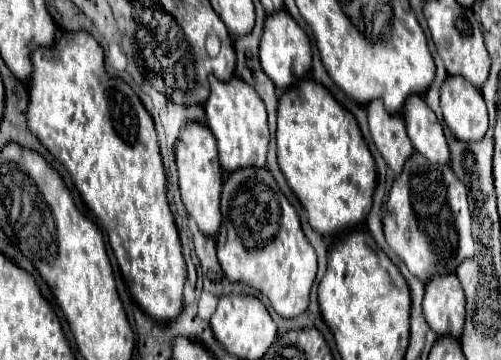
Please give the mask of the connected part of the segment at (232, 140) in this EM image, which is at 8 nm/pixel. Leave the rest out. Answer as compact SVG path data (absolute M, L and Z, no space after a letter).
M210 75L210 97L204 103L206 123L216 137L220 165L226 171L236 171L238 167L264 167L266 165L266 151L270 141L268 121L266 121L266 107L258 93L242 79L232 77L230 81L220 81Z

